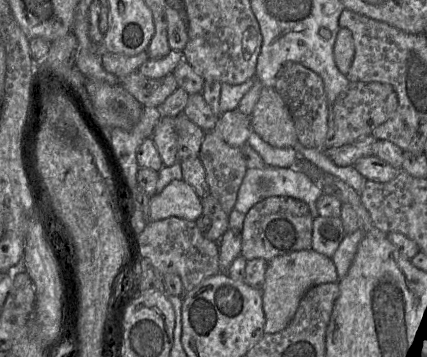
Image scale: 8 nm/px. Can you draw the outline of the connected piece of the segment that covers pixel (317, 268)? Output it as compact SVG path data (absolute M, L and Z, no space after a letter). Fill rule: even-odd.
M313 249L273 258L267 264L262 290L262 306L265 314L264 334L283 331L294 318L300 300L310 288L324 283L338 283L339 280L332 259Z

